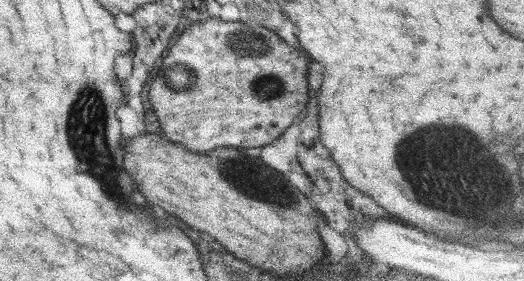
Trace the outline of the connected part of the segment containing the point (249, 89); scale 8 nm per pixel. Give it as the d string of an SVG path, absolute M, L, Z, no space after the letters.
M204 16L202 20L196 21L192 24L185 23L184 30L181 35L178 37L176 42L170 47L166 55L166 78L164 82L170 86L170 80L172 80L172 86L170 88L174 94L180 94L178 96L178 104L172 106L172 110L178 114L178 120L170 120L168 114L166 114L166 120L158 120L160 122L160 128L164 132L164 136L170 140L170 142L178 142L182 146L186 146L188 150L194 150L200 154L210 152L214 146L232 146L232 148L258 148L263 147L265 144L268 144L270 140L280 136L282 132L286 131L286 126L292 124L292 120L296 120L294 116L300 116L300 110L302 112L307 106L308 100L308 91L307 91L307 70L308 70L308 59L304 57L304 53L290 47L289 44L284 43L280 37L275 33L262 27L260 24L248 24L243 19L240 19L236 22L226 22L218 17L209 17Z

